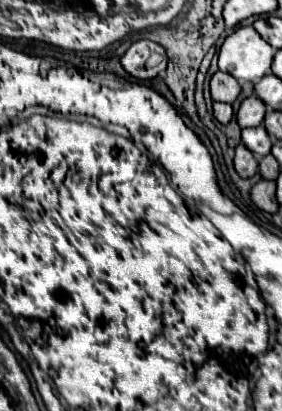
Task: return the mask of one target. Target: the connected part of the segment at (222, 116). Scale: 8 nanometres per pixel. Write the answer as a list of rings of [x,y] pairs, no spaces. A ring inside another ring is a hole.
[[[214,102],[212,110],[214,110],[214,118],[216,118],[220,124],[228,124],[228,122],[230,122],[230,118],[232,118],[232,106],[230,106],[230,104]]]

